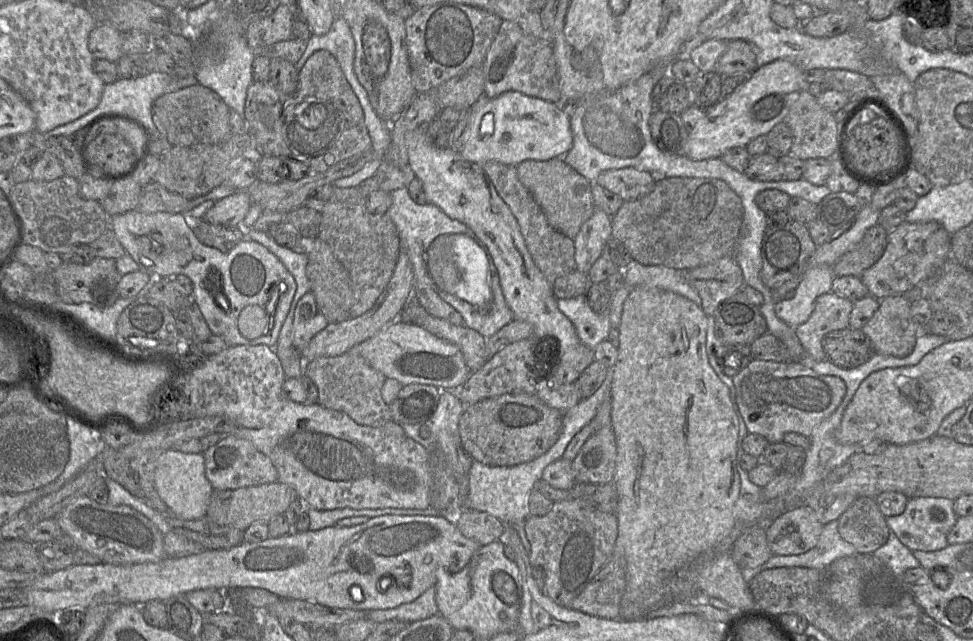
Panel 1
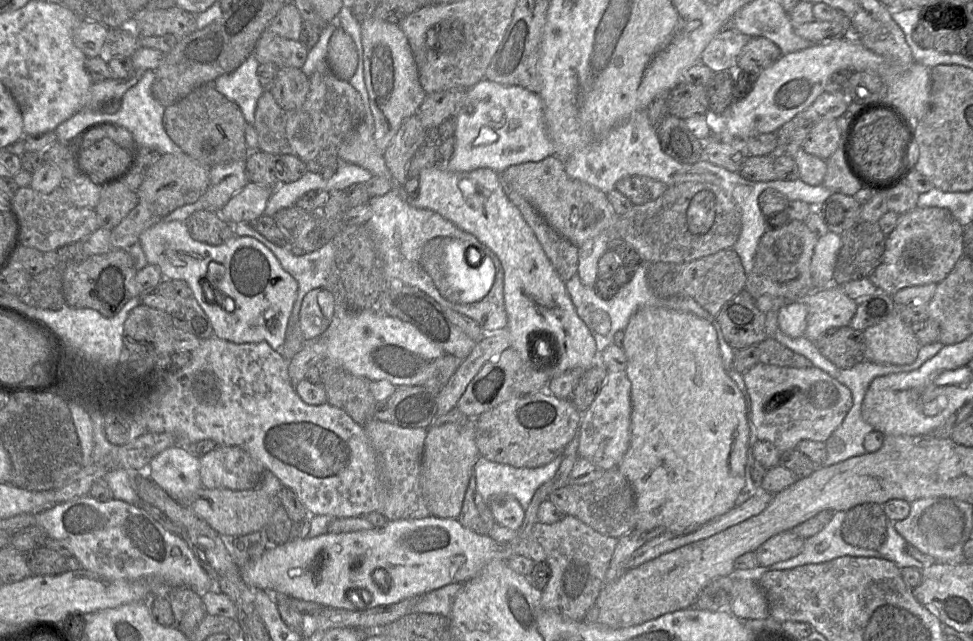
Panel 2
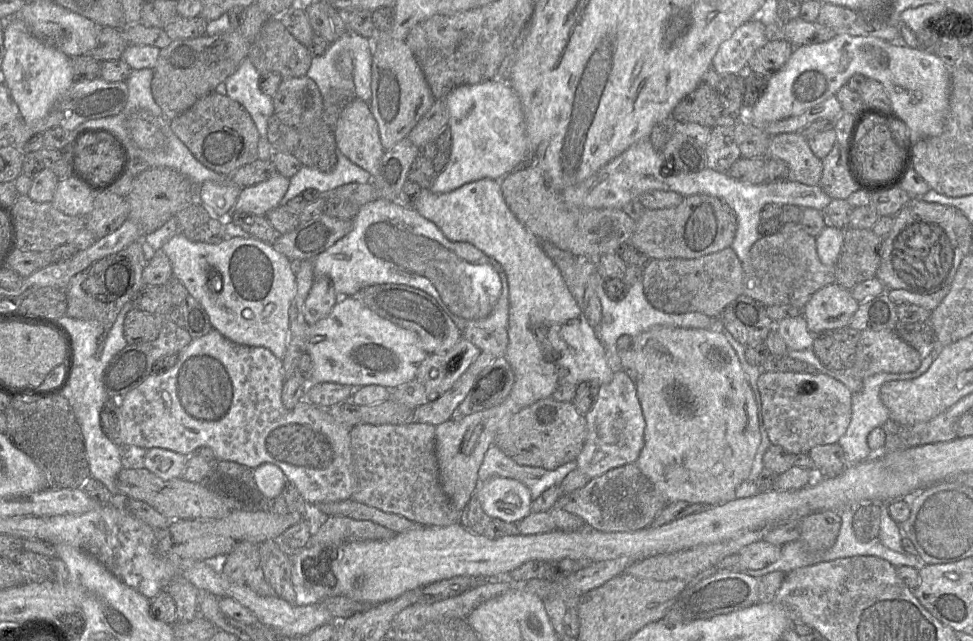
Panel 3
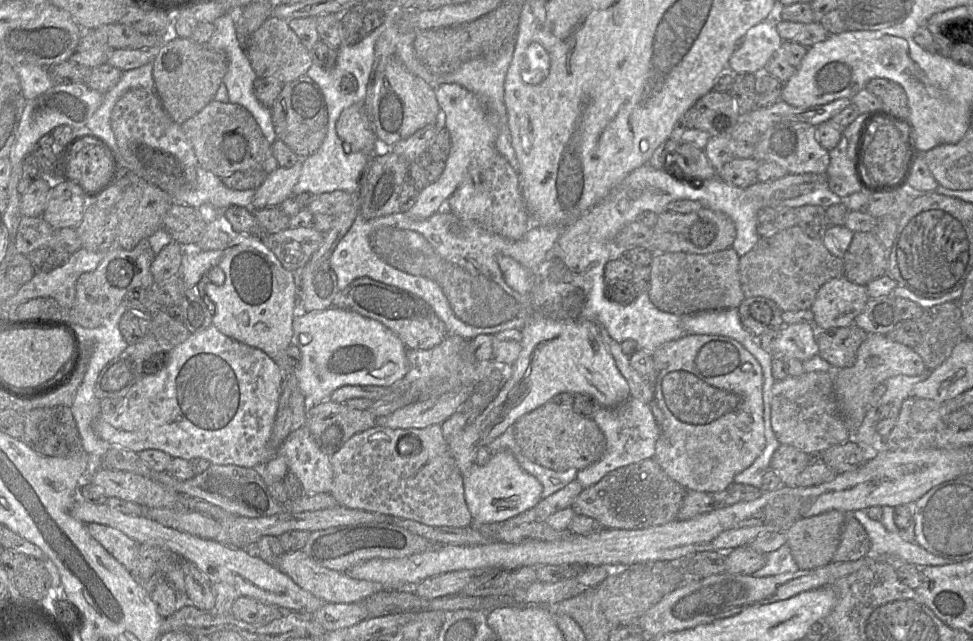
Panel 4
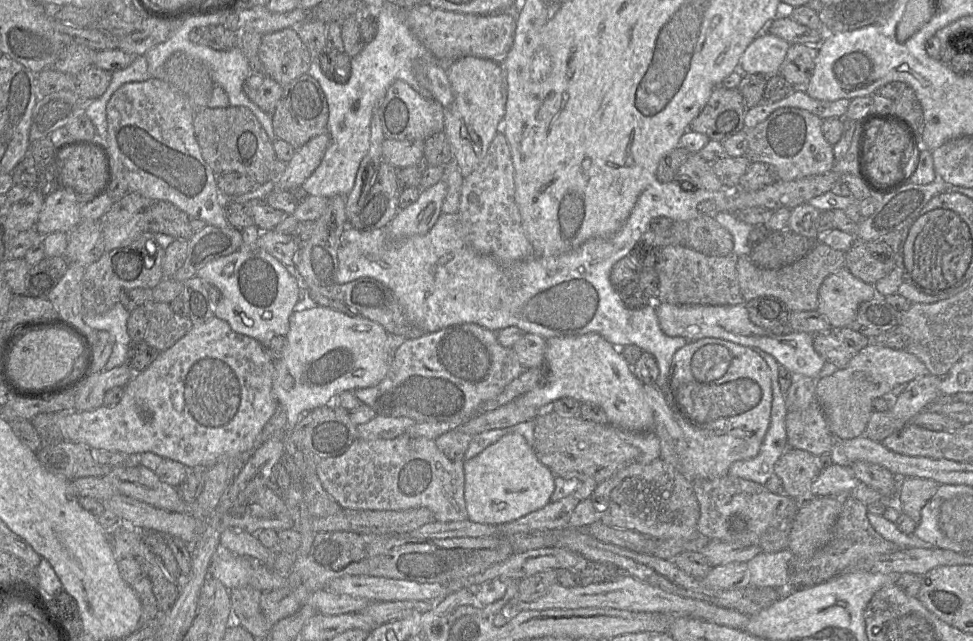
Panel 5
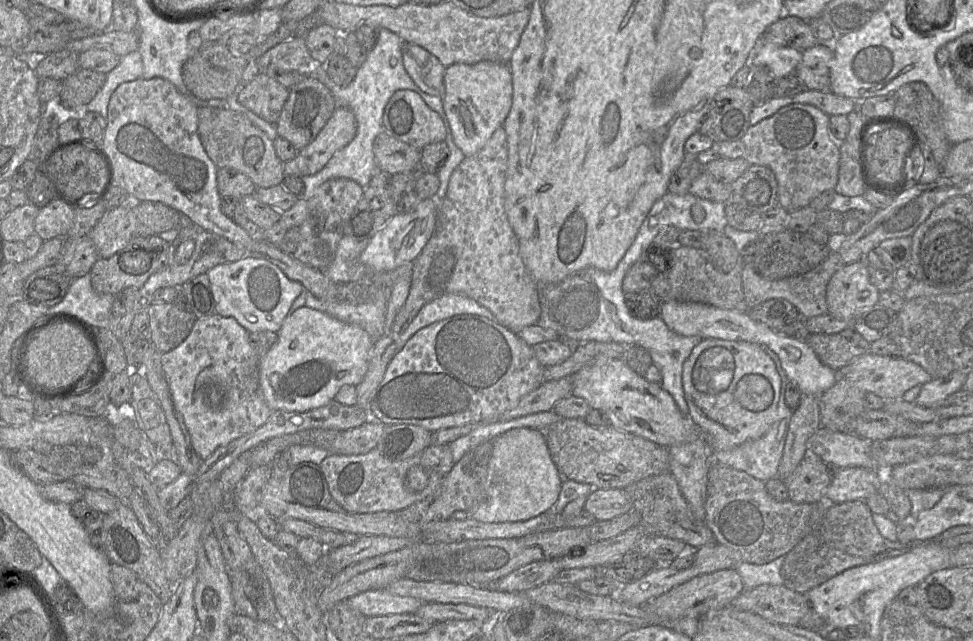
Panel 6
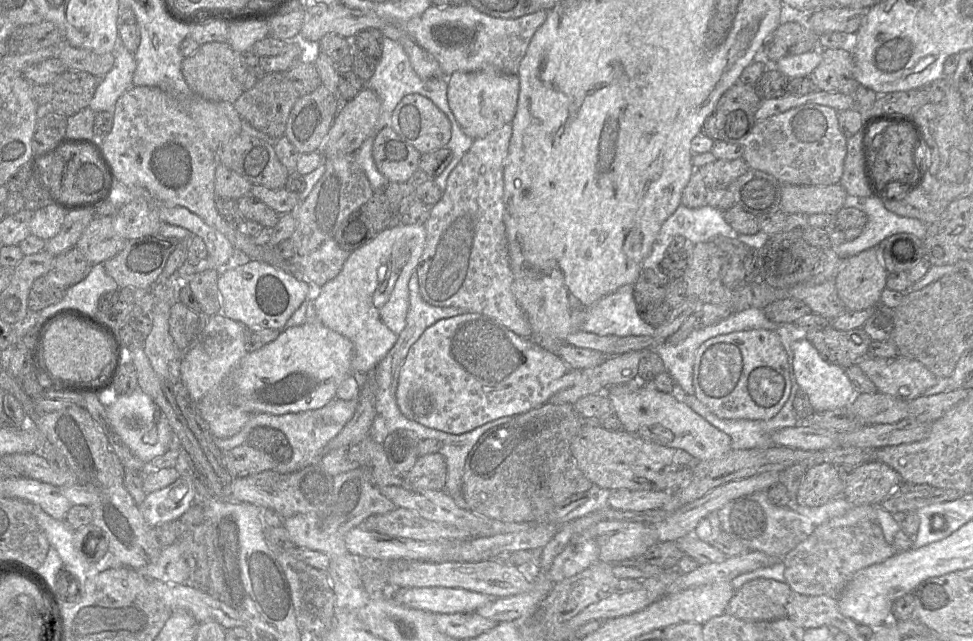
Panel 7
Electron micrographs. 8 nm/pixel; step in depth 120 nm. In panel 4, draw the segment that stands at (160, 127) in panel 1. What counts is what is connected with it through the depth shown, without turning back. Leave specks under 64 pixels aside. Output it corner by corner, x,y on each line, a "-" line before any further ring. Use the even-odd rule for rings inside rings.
210,101
201,111
181,124
199,165
219,178
237,171
264,169
267,152
272,149
253,115
242,105

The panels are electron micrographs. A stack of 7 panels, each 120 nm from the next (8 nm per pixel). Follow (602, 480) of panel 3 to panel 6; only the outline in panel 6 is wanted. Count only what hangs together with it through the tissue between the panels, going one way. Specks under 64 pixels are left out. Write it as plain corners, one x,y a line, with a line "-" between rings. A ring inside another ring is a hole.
670,471
648,476
624,488
632,501
633,510
641,516
640,524
650,534
681,540
695,548
716,542
707,525
693,515
686,498

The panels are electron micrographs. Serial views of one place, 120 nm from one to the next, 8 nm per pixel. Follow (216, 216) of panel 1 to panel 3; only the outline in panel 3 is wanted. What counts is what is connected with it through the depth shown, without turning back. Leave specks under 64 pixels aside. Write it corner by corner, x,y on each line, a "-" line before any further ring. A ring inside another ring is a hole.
274,173
268,180
242,187
234,211
266,216
278,207
290,184
290,179

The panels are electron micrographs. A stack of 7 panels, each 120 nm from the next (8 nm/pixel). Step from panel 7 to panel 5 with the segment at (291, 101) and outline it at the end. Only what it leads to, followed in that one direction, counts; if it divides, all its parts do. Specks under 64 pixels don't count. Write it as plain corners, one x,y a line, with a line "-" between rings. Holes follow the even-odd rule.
251,74
243,84
243,91
260,109
272,115
282,97
283,86
270,76

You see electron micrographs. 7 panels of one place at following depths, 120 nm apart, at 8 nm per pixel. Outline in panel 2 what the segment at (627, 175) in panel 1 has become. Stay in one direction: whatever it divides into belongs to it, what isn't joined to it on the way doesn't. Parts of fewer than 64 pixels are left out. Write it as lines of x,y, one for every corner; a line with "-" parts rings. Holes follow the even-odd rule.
641,175
624,177
618,180
615,185
615,189
624,194
634,205
642,205
657,199
667,187
661,181

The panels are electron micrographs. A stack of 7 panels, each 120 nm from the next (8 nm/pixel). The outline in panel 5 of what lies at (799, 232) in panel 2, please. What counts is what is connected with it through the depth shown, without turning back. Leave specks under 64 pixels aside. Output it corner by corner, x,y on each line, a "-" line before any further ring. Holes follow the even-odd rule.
816,241
804,257
779,269
760,268
752,263
748,255
739,255
736,271
741,294
746,302
759,296
775,296
781,299
791,312
801,312
817,310
818,293
824,279
843,267
844,251
833,249
822,241

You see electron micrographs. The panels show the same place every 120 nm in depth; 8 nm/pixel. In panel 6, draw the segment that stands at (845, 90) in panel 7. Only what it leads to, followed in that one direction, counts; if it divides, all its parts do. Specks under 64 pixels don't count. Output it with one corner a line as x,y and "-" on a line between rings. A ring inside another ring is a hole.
817,44
802,52
802,59
794,74
809,90
830,90
830,62
832,44

